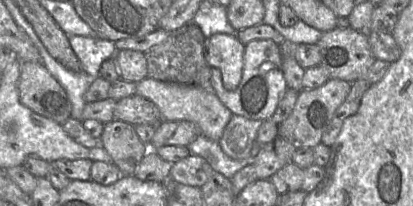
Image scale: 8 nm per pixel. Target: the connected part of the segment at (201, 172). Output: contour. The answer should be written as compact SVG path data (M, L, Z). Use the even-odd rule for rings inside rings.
M190 154L184 159L172 164L170 179L193 187L203 186L214 171L202 157Z

